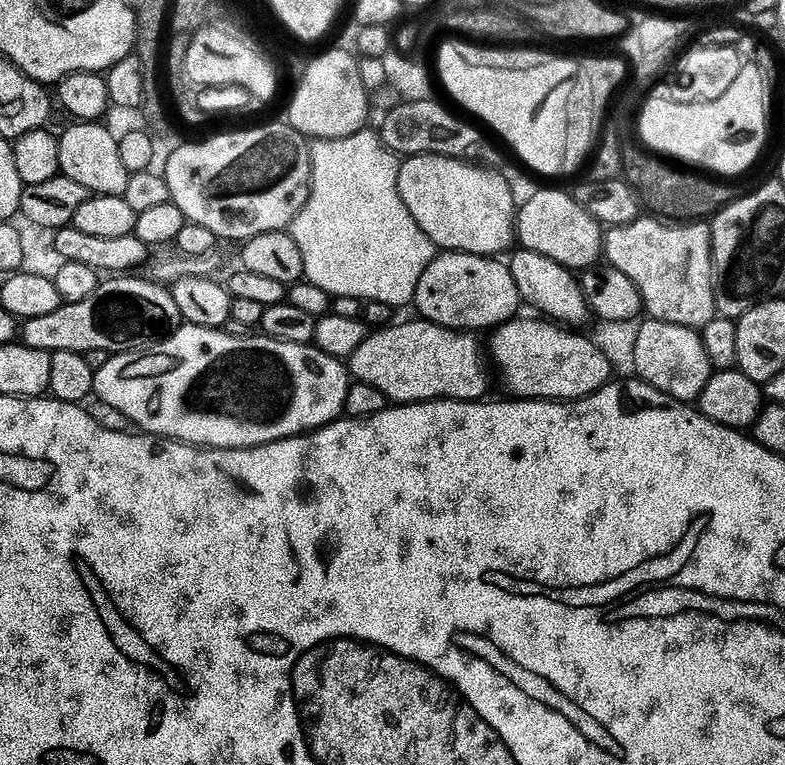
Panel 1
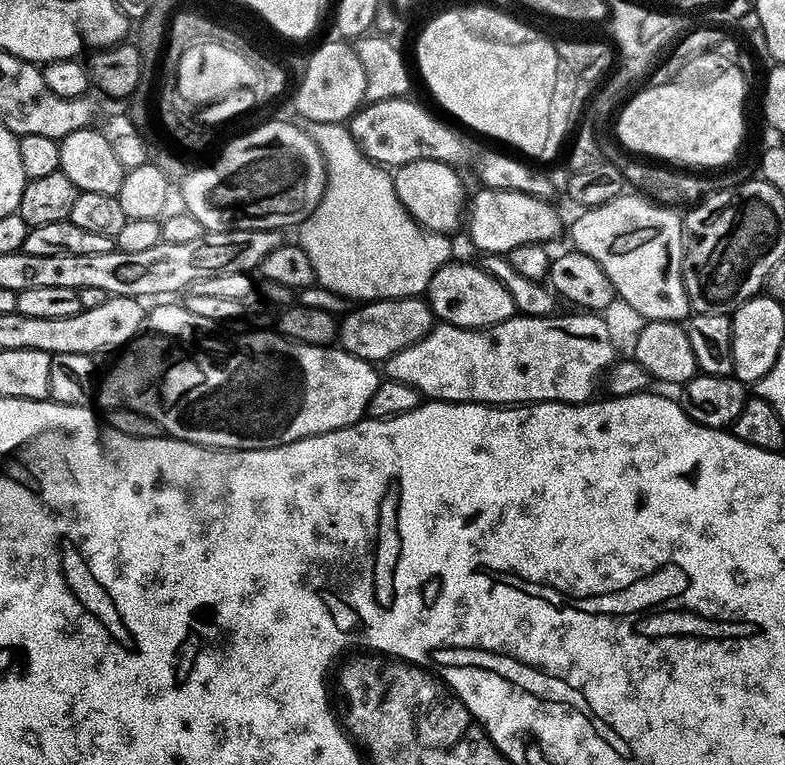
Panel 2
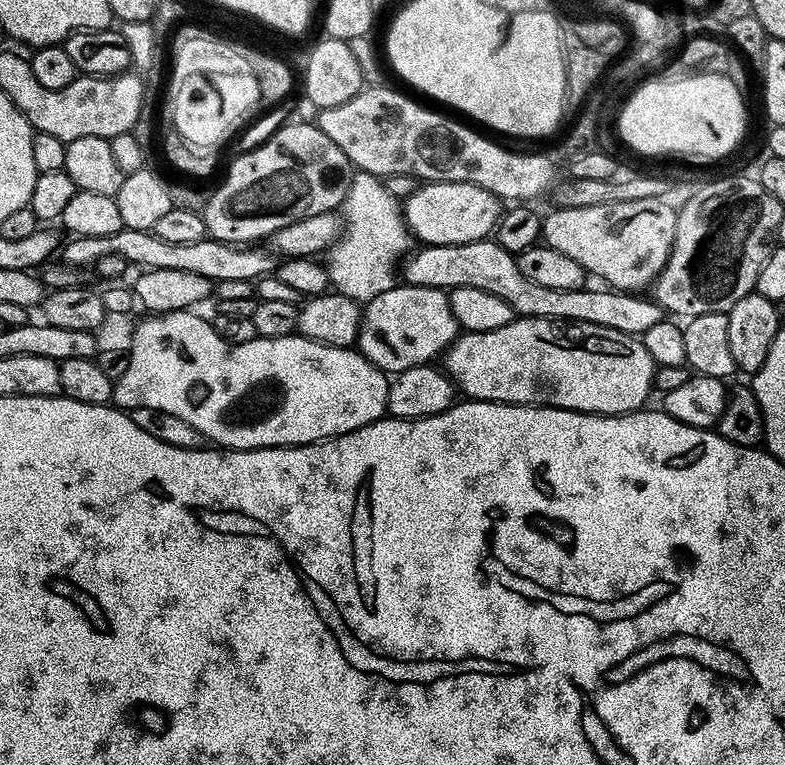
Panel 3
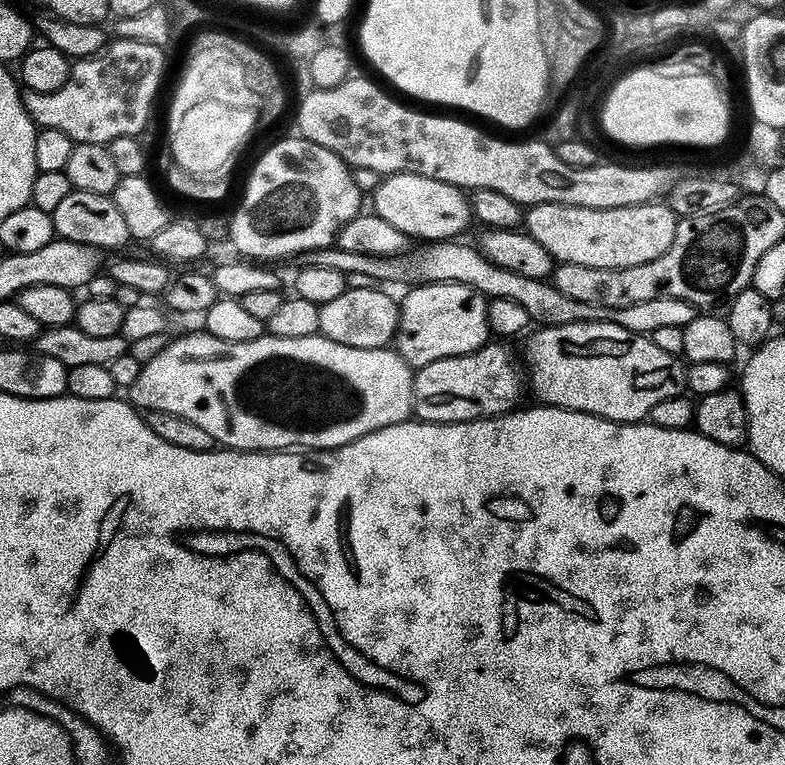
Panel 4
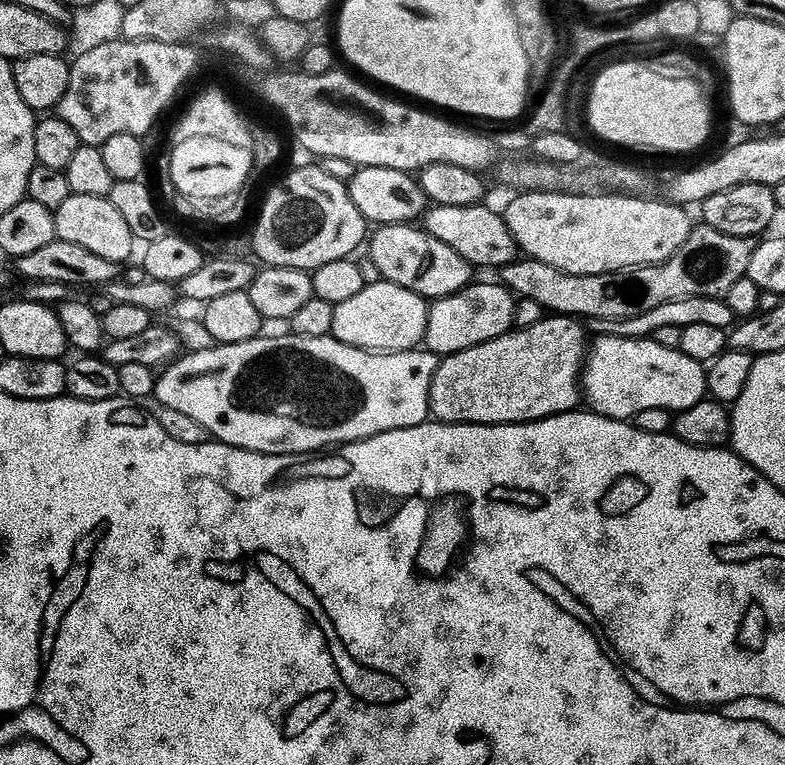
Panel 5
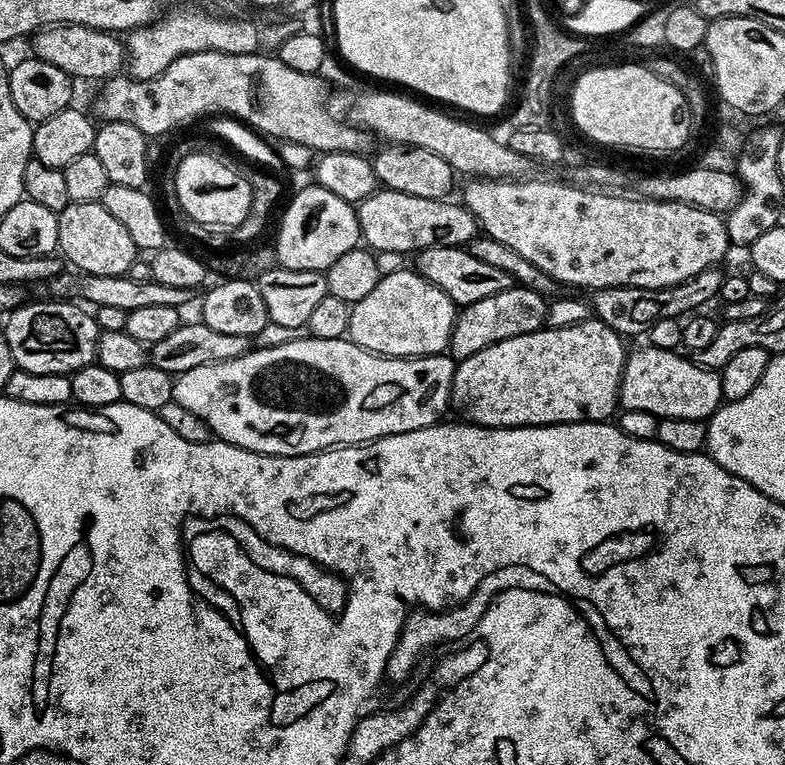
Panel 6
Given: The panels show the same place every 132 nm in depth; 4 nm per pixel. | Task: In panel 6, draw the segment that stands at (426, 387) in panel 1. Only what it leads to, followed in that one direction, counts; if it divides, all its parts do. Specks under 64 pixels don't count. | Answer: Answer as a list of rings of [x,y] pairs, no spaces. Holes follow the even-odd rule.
[[[643,346],[636,353],[629,355],[624,362],[624,373],[620,379],[619,407],[623,410],[646,410],[661,418],[690,418],[707,421],[708,417],[722,403],[722,386],[720,377],[713,369],[703,368],[687,355],[679,356],[679,351]]]

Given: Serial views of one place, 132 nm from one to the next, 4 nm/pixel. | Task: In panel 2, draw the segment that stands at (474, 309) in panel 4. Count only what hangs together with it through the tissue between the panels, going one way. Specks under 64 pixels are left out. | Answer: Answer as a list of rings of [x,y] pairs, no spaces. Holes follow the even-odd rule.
[[[403,296],[397,300],[369,300],[339,317],[337,343],[344,352],[363,360],[383,362],[398,350],[427,335],[434,327],[432,308],[420,296]]]

